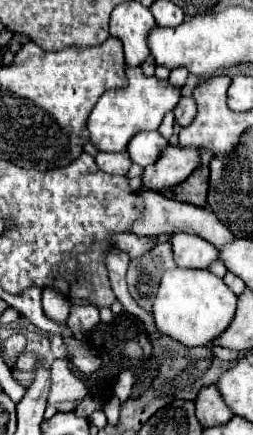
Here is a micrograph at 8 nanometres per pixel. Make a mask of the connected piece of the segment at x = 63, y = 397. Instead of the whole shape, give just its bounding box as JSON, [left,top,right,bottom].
[48,359,88,411]

